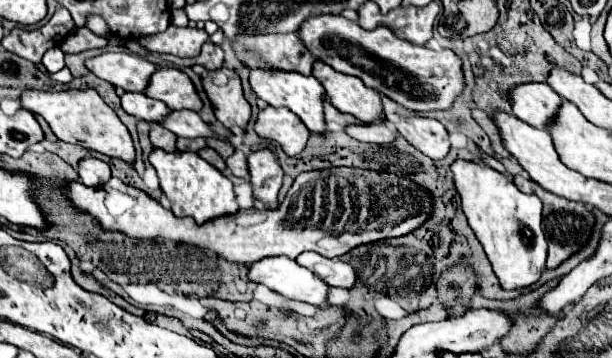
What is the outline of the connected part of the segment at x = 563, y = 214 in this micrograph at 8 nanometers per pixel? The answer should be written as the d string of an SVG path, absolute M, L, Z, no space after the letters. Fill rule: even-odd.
M515 175L513 177L513 183L523 191L523 193L533 193L537 195L541 201L543 201L543 219L545 219L545 237L549 241L549 257L547 257L547 267L553 269L557 267L561 261L565 261L569 255L573 255L579 245L583 247L587 237L589 237L589 231L595 223L593 215L585 209L583 203L575 203L575 201L567 201L567 199L561 199L559 195L553 195L549 191L545 191L543 187L539 187L537 183L533 183L531 179L527 177L521 177L521 175Z

